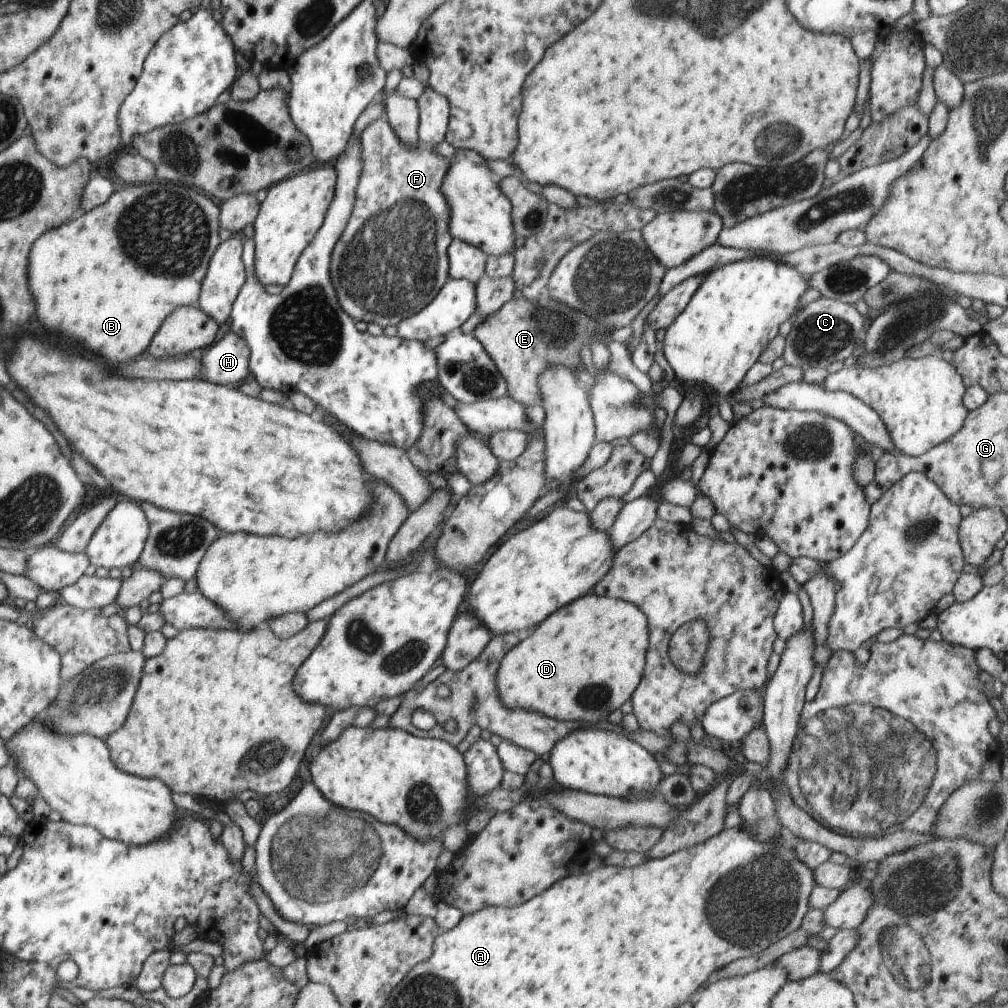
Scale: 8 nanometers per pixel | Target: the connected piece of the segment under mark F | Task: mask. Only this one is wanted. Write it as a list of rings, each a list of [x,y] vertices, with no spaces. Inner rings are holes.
[[[386,117],[371,122],[362,131],[361,145],[363,146],[361,177],[356,189],[356,198],[350,220],[346,223],[342,236],[338,239],[331,256],[330,276],[332,284],[338,295],[339,303],[356,322],[363,320],[367,323],[374,322],[385,327],[396,327],[397,324],[417,312],[420,312],[427,304],[430,304],[442,285],[449,279],[449,258],[448,247],[454,240],[449,231],[450,207],[446,202],[446,197],[441,190],[441,182],[449,169],[449,160],[436,154],[434,148],[423,146],[422,144],[414,149],[405,147],[398,138],[394,129],[390,126]]]

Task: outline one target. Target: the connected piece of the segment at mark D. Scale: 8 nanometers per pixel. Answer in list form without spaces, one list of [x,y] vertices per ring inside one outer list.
[[[590,592],[554,611],[533,634],[525,634],[501,660],[497,689],[504,706],[541,712],[556,720],[596,724],[608,719],[611,712],[630,700],[643,679],[649,647],[646,615],[635,604]]]

